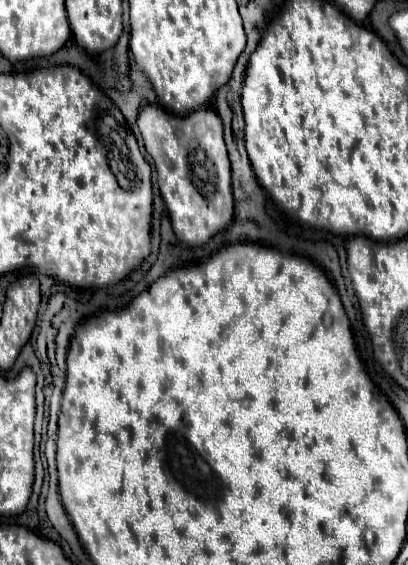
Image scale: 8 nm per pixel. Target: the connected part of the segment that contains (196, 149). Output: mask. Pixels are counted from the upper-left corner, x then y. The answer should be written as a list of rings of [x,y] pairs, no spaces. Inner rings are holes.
[[[148,104],[138,114],[138,128],[146,152],[156,164],[158,188],[178,240],[192,248],[204,246],[230,224],[234,214],[230,162],[218,114],[210,108],[200,108],[184,118],[176,118],[158,104]]]

